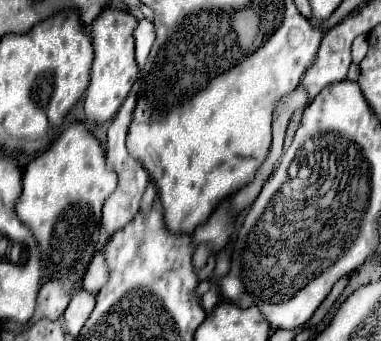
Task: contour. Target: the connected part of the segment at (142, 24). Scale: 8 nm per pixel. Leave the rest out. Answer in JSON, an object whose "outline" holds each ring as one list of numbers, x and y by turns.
{"outline":[[140,19,134,31,134,37,136,37,136,61,138,61,138,67,144,67,150,47,154,45,154,39,156,39,154,23,148,19]]}

